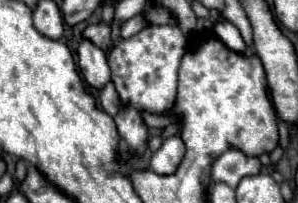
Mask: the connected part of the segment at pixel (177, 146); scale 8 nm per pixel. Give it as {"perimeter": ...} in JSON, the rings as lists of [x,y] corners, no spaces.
{"perimeter":[[[171,136],[171,138],[163,140],[163,146],[153,154],[151,170],[161,176],[169,176],[179,168],[183,156],[185,156],[183,140],[179,136]]]}

